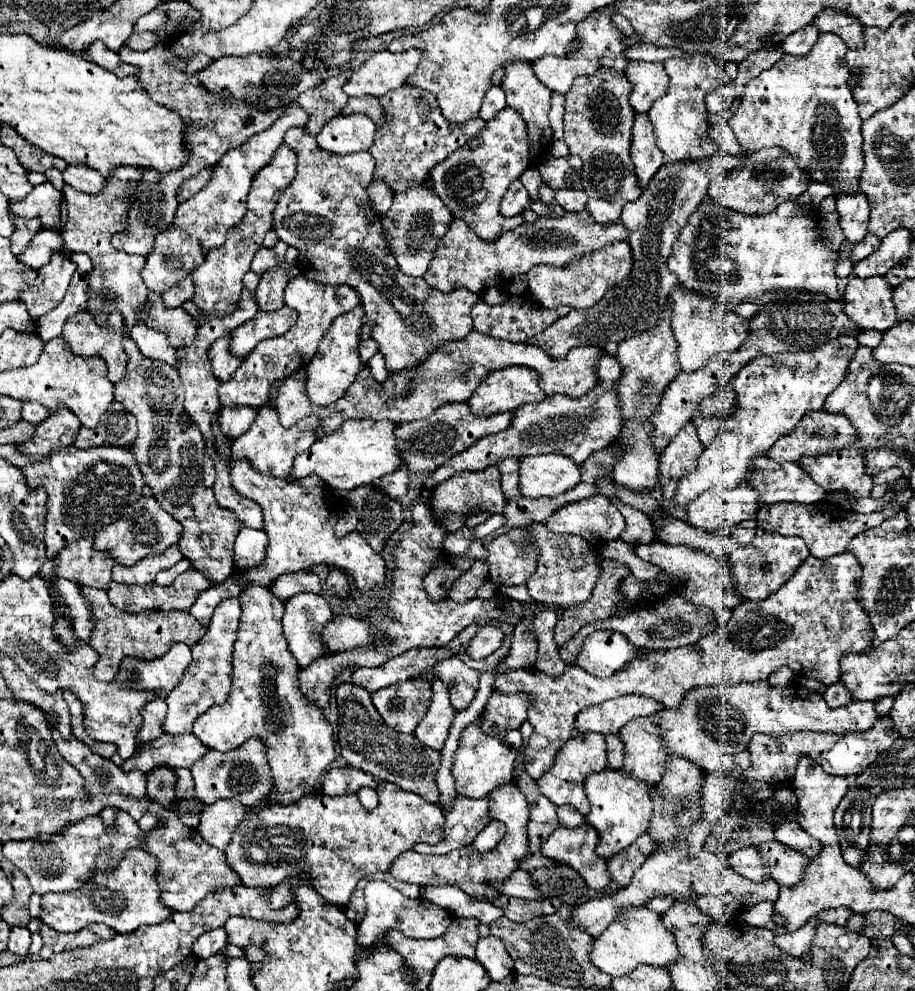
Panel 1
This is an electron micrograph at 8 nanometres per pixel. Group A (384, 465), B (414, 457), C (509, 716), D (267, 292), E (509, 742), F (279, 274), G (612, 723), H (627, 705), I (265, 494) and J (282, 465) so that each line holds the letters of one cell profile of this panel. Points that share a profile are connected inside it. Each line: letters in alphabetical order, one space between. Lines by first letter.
A
B
C
D F
E
G H
I
J

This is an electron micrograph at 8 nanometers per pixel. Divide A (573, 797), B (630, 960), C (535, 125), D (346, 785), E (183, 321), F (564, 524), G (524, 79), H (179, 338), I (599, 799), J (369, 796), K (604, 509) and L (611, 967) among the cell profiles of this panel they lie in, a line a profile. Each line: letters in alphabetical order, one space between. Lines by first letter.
A
B L
C G
D
E H
F K
I
J

